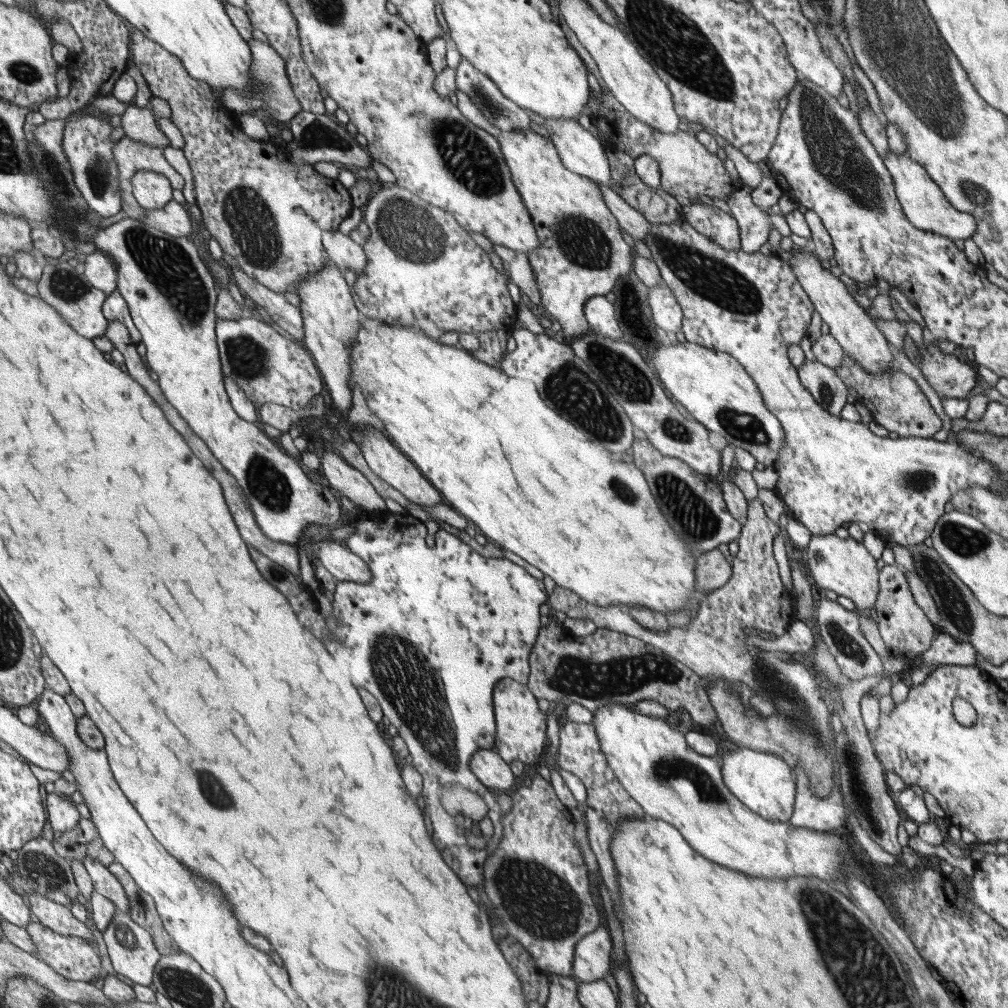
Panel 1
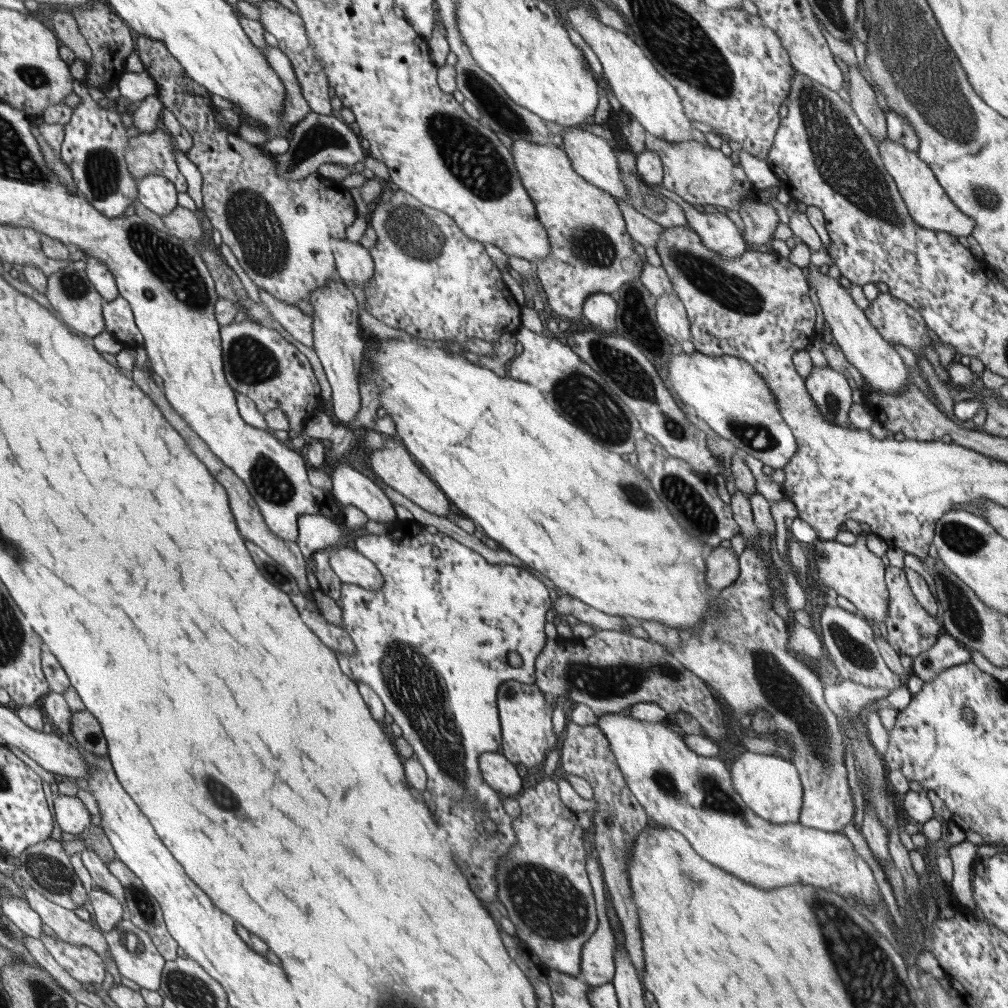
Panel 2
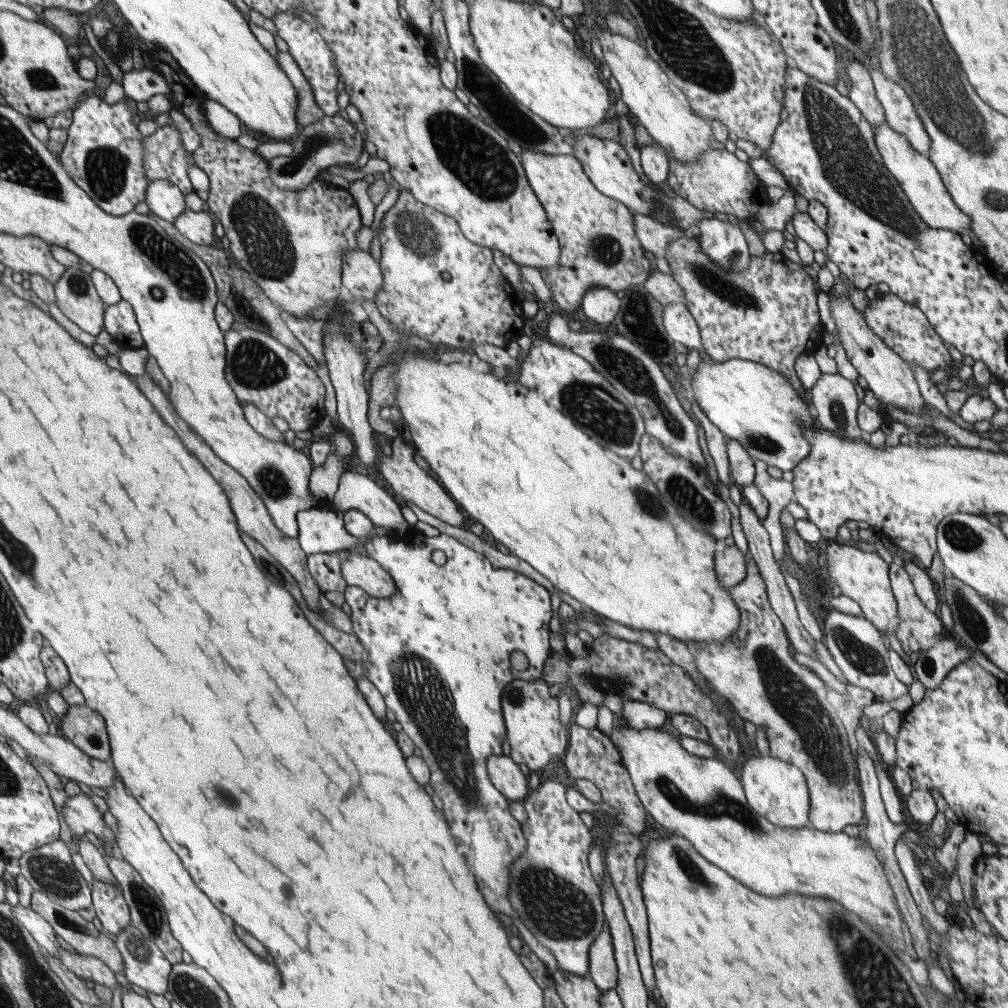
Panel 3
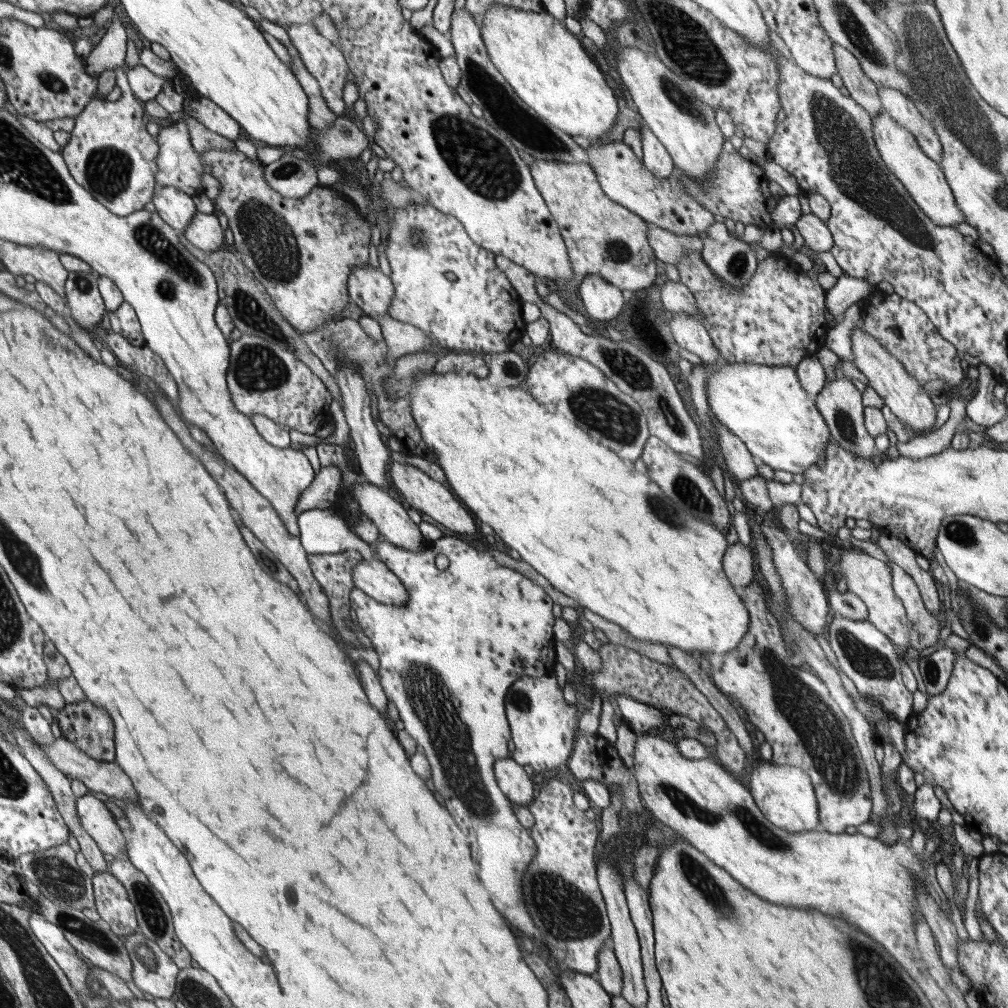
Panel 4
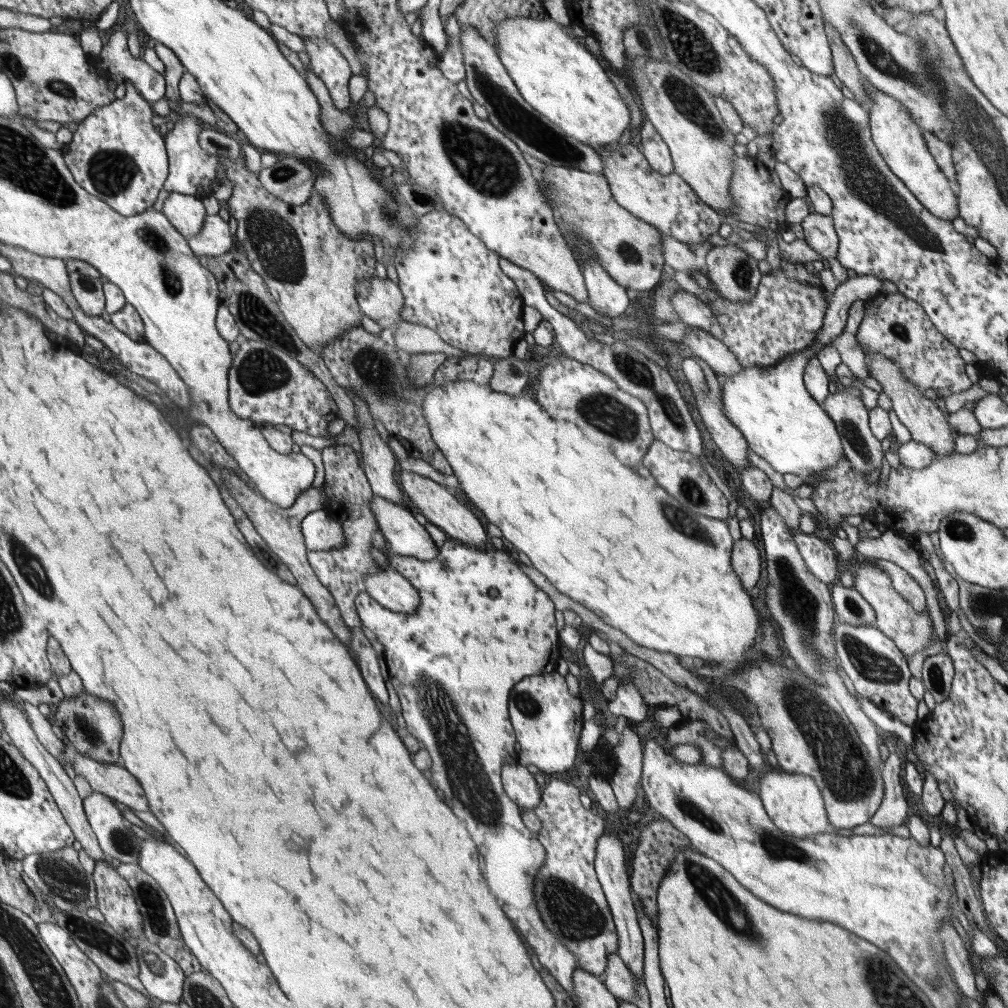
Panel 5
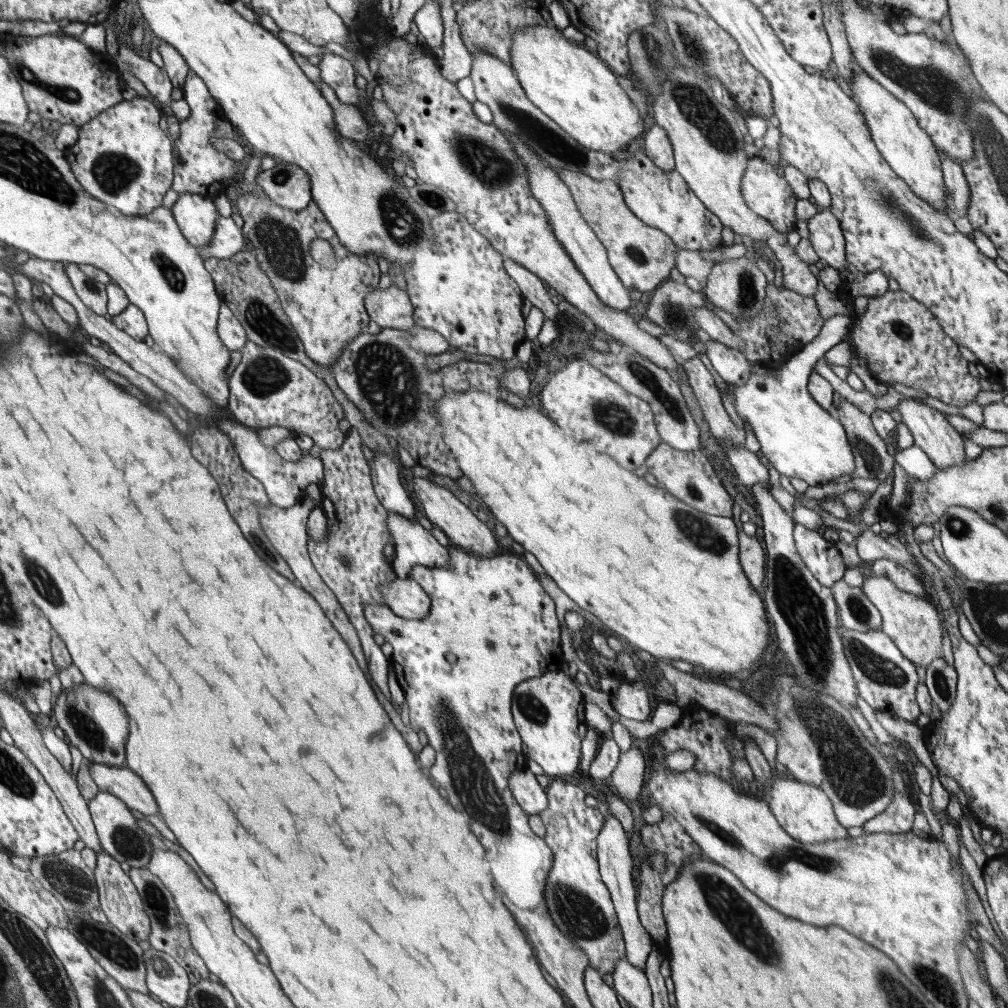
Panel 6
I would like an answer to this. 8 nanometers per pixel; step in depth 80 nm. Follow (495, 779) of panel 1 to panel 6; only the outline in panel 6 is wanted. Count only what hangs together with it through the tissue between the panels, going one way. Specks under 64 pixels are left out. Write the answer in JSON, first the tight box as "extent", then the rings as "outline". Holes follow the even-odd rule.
{"extent":[510,769,550,816],"outline":[[[528,769],[511,775],[510,788],[516,802],[528,816],[543,813],[550,804],[546,789],[540,786],[535,775]]]}

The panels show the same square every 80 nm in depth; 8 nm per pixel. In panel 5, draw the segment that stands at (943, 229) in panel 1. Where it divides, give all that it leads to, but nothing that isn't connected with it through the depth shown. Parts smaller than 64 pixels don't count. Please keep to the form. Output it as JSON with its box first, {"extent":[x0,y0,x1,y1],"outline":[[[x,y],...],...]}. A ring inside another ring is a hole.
{"extent":[863,79,959,221],"outline":[[[866,79],[863,82],[871,102],[871,105],[866,106],[869,109],[871,137],[889,169],[933,215],[949,221],[954,220],[954,216],[959,216],[957,194],[928,150],[921,128],[894,97],[878,90]]]}

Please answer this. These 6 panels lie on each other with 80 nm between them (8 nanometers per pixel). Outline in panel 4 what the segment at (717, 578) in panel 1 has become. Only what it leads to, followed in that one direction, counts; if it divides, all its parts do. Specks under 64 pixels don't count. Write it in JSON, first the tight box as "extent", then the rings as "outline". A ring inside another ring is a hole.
{"extent":[723,542,754,593],"outline":[[[740,542],[728,545],[724,553],[723,569],[737,593],[743,592],[743,588],[753,582],[754,561],[754,553],[749,546]]]}

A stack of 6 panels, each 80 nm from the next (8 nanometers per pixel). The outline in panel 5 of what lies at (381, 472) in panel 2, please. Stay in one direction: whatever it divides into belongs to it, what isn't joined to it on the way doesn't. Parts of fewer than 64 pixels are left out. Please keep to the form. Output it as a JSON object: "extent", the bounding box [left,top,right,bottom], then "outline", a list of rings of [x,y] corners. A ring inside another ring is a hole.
{"extent":[400,469,490,550],"outline":[[[401,469],[400,482],[407,492],[408,498],[411,498],[413,509],[422,513],[434,526],[438,526],[440,530],[443,530],[449,539],[473,546],[476,550],[490,542],[482,522],[464,504],[460,504],[450,492],[446,492],[442,486],[438,486],[434,480]]]}

